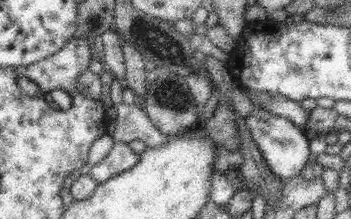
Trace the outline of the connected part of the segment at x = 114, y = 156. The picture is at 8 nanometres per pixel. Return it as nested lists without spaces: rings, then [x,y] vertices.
[[[114,142],[108,154],[95,166],[91,166],[87,174],[102,183],[113,175],[130,169],[138,161],[138,156],[126,143]]]

